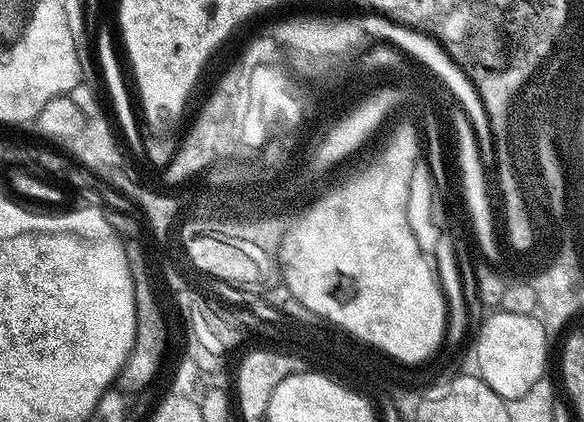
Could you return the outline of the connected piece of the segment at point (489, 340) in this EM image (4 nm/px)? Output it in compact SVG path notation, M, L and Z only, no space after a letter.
M497 309L480 326L476 334L474 352L481 369L480 379L505 400L530 392L540 378L545 377L548 366L548 334L545 323L530 313L515 314Z

